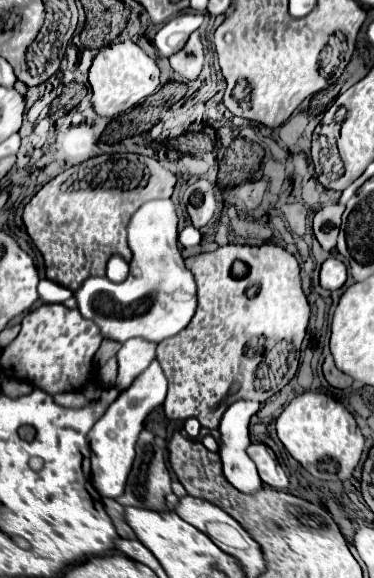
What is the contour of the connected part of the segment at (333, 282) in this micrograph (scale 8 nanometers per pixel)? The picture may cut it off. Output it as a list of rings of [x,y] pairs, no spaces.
[[[328,257],[324,263],[322,263],[322,281],[320,285],[328,291],[334,291],[334,289],[340,289],[346,281],[346,265],[336,259],[336,257]]]

